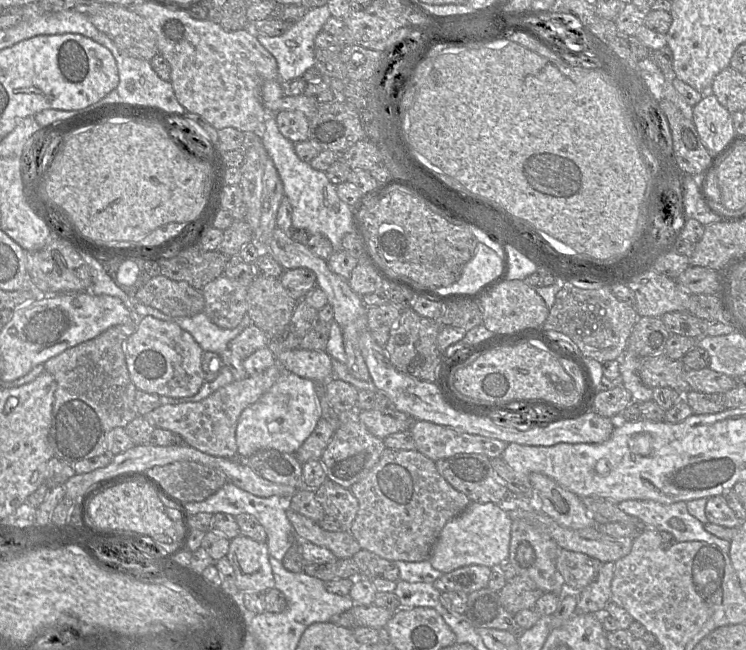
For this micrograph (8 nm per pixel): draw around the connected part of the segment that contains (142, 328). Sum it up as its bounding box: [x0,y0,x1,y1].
[124,316,206,398]

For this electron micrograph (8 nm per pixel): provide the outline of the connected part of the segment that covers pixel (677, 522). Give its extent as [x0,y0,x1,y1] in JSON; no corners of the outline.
[618,500,730,553]

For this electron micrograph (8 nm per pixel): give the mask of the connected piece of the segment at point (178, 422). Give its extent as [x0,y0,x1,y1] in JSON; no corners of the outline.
[144,364,283,459]

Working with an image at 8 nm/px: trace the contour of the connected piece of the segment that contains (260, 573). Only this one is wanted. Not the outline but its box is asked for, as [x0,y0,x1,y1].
[226,534,274,592]

